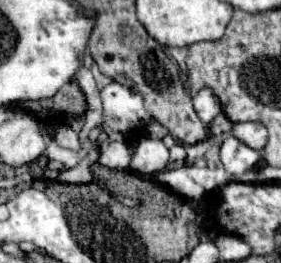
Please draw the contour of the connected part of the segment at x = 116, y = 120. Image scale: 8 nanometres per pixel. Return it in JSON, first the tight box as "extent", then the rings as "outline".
{"extent":[100,81,152,133],"outline":[[[112,81],[100,91],[100,97],[104,103],[104,119],[108,127],[128,133],[152,123],[152,117],[142,105],[142,97],[138,93],[130,93],[128,87]]]}

